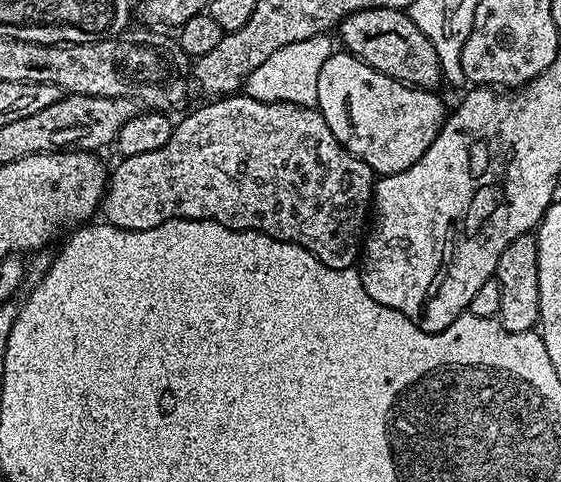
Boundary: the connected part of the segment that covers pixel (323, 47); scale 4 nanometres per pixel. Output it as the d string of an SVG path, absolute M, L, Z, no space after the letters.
M327 34L306 37L306 41L294 41L294 45L286 45L270 57L270 61L262 61L254 73L245 81L243 90L250 97L267 103L297 103L299 107L316 107L318 97L318 73L322 73L322 65L326 65L326 57L330 57L334 44L328 40Z

